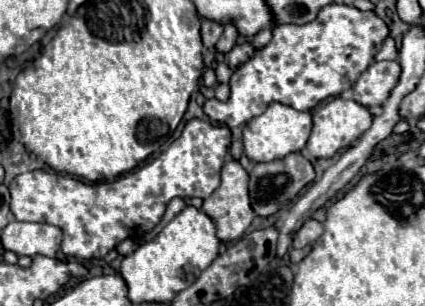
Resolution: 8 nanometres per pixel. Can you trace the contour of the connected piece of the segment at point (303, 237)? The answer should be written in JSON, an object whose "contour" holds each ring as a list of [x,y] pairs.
{"contour":[[[308,219],[308,221],[298,229],[298,233],[294,235],[294,243],[292,243],[292,247],[302,249],[302,247],[314,243],[322,233],[324,233],[322,223],[316,221],[316,219]]]}

